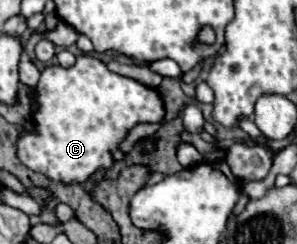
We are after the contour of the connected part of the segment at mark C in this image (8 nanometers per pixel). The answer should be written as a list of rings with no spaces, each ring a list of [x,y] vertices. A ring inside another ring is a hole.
[[[80,55],[72,67],[50,65],[42,71],[36,89],[30,89],[30,97],[36,97],[38,107],[32,111],[30,131],[24,129],[16,143],[16,155],[28,169],[46,175],[52,181],[62,183],[86,183],[96,171],[114,167],[112,153],[118,151],[130,129],[138,123],[158,123],[164,119],[164,101],[156,89],[150,89],[136,79],[112,73],[100,59]]]

